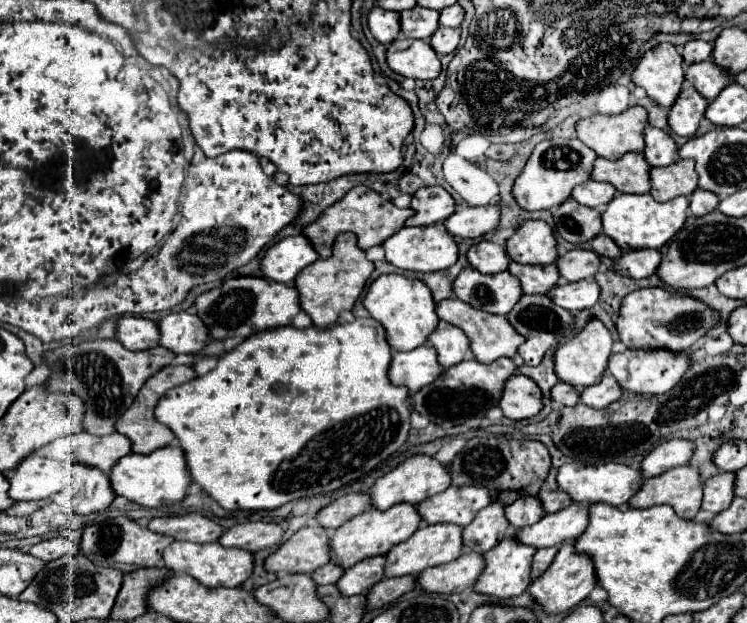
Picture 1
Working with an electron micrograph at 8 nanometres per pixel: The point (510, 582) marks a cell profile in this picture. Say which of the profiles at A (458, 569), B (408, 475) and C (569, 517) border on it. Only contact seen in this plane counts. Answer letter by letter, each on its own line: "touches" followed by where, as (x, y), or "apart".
A: touches (480, 572)
B: apart
C: touches (522, 543)

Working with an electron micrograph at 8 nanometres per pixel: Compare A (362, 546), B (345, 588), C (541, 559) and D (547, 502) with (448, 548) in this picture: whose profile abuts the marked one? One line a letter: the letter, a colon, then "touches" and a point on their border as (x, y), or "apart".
A: touches (402, 541)
B: touches (384, 566)
C: apart
D: apart

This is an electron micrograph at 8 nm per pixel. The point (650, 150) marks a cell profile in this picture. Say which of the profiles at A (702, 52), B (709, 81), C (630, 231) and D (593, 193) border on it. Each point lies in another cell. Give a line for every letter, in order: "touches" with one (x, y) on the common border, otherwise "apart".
A: apart
B: apart
C: apart
D: apart

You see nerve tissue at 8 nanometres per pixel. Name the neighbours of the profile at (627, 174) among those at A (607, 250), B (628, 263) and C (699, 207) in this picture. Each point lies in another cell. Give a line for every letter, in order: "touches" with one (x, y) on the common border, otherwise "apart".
A: apart
B: apart
C: apart

